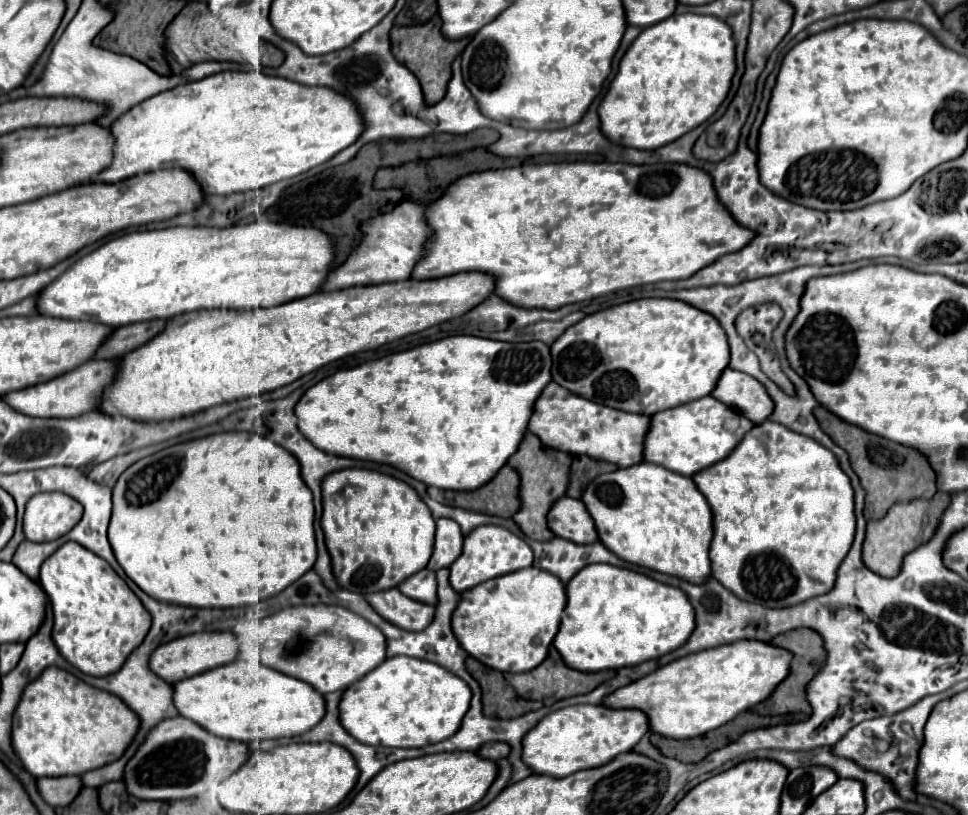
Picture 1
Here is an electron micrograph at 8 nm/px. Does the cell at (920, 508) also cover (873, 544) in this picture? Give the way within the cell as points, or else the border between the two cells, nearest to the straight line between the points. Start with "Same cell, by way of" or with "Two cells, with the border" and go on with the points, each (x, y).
Same cell, by way of (904, 531)

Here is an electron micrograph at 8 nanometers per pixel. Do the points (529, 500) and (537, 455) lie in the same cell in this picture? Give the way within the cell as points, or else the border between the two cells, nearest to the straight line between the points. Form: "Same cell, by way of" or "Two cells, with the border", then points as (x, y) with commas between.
Same cell, by way of (541, 478)

